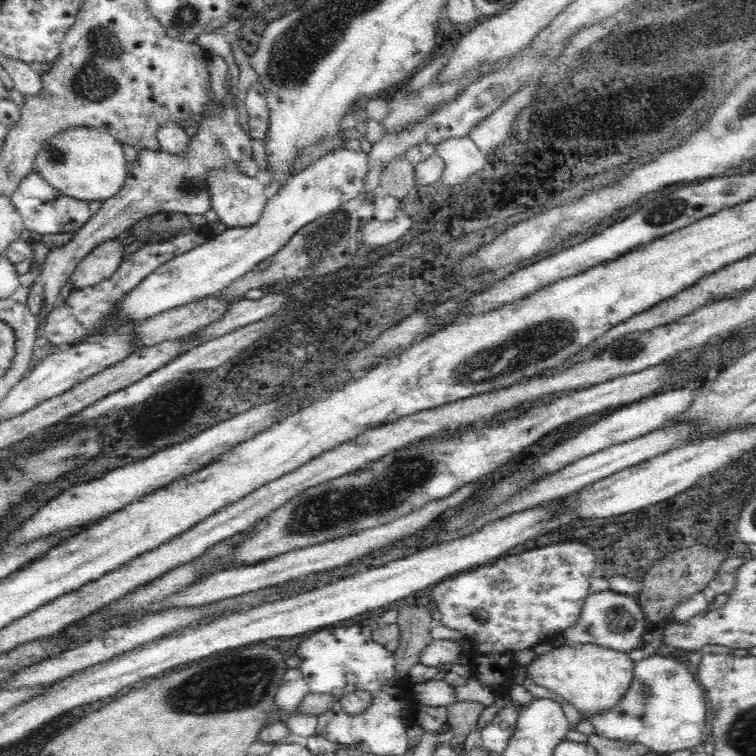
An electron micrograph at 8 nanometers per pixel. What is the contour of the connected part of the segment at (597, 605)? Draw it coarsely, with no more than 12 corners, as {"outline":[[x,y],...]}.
{"outline":[[609,588],[586,597],[561,634],[629,653],[643,646],[638,597]]}

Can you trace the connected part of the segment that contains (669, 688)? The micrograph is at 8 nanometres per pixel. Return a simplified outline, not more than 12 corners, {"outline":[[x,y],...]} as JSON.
{"outline":[[663,655],[635,662],[596,735],[659,754],[702,746],[705,692]]}

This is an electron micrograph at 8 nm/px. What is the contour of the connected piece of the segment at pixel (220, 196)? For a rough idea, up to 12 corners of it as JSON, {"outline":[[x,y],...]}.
{"outline":[[210,171],[213,209],[227,228],[256,226],[269,199],[257,177]]}

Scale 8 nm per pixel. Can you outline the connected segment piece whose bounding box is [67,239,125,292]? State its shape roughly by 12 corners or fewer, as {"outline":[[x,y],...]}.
{"outline":[[110,239],[93,249],[70,275],[70,292],[110,278],[124,247]]}

